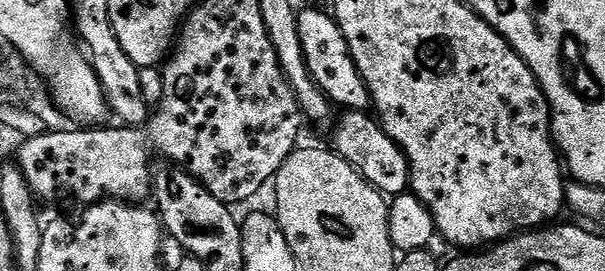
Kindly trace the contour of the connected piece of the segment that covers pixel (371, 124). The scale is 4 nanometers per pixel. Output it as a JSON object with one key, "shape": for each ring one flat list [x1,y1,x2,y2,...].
{"shape":[[347,111,334,136,333,147,348,163,385,197,405,193,411,185,409,160,404,150,383,129,377,119,365,111]]}

